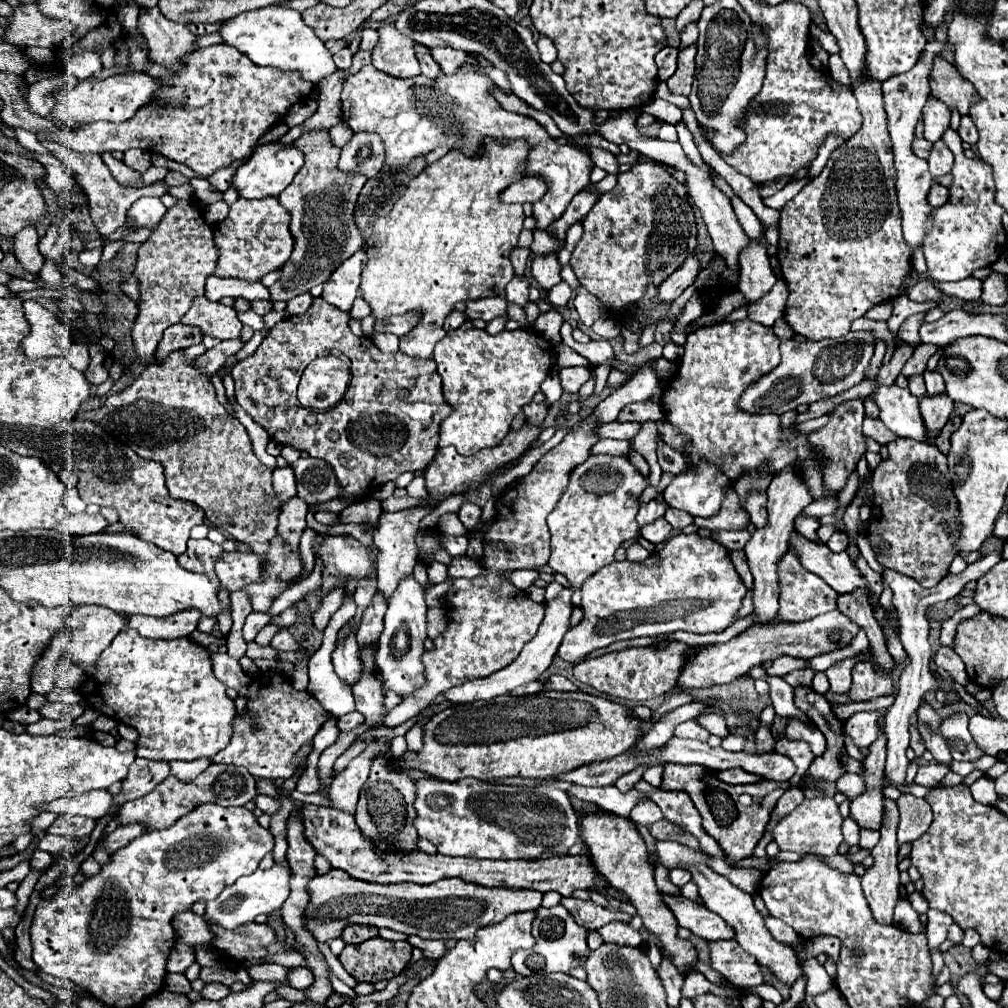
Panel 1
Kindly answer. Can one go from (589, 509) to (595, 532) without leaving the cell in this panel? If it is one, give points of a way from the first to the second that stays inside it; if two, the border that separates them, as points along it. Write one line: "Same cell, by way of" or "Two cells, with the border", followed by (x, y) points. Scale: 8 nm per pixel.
Same cell, by way of (587, 523)

